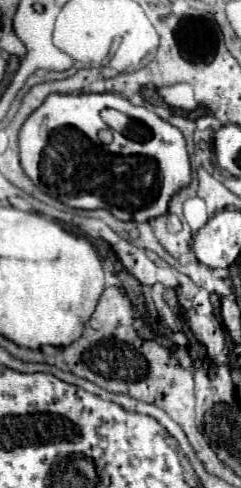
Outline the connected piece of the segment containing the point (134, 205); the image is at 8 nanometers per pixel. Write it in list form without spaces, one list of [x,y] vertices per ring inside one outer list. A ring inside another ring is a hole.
[[[113,92],[49,94],[47,100],[29,114],[19,130],[19,158],[21,168],[29,176],[29,180],[51,198],[57,200],[59,194],[59,202],[81,210],[95,210],[101,204],[101,208],[109,210],[119,220],[147,222],[151,218],[163,216],[173,192],[177,192],[177,188],[183,188],[191,180],[191,166],[183,134],[169,122],[161,120],[155,112],[147,110],[145,106],[133,106],[127,98]],[[103,108],[115,108],[123,112],[135,124],[135,134],[113,130],[113,142],[103,144],[99,140],[99,130],[109,128],[99,116]]]

